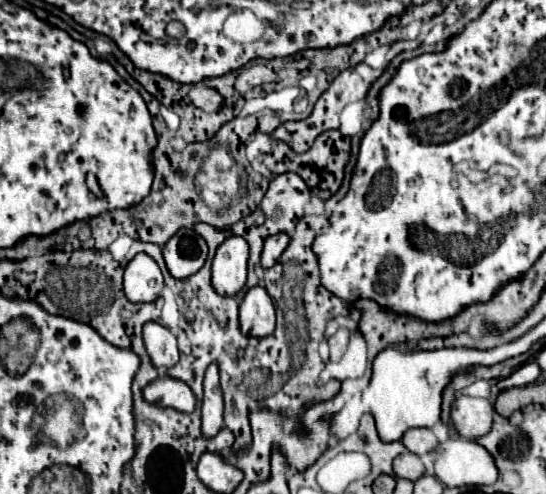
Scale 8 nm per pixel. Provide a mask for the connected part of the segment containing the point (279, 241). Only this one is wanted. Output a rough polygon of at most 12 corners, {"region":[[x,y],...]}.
{"region":[[287,234],[265,240],[261,266],[271,268],[289,244]]}

